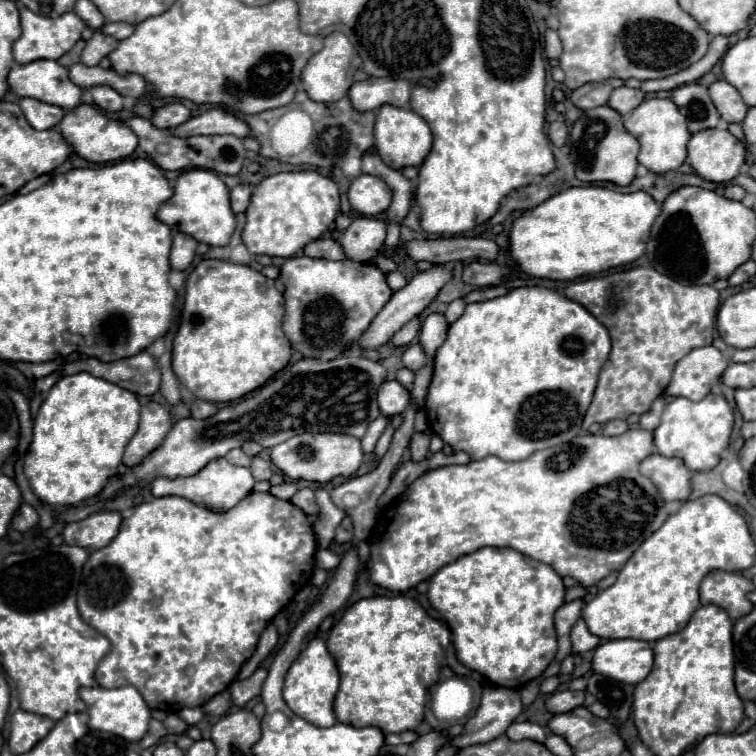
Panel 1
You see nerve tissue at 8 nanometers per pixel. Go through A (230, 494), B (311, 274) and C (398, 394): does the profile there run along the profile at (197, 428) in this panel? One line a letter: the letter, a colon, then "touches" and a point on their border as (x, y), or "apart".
A: touches (185, 476)
B: touches (324, 359)
C: touches (376, 398)

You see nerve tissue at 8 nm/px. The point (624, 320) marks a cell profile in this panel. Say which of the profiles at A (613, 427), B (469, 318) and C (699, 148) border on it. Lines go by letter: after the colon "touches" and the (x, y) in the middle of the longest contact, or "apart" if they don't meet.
A: touches (613, 419)
B: touches (607, 356)
C: apart

